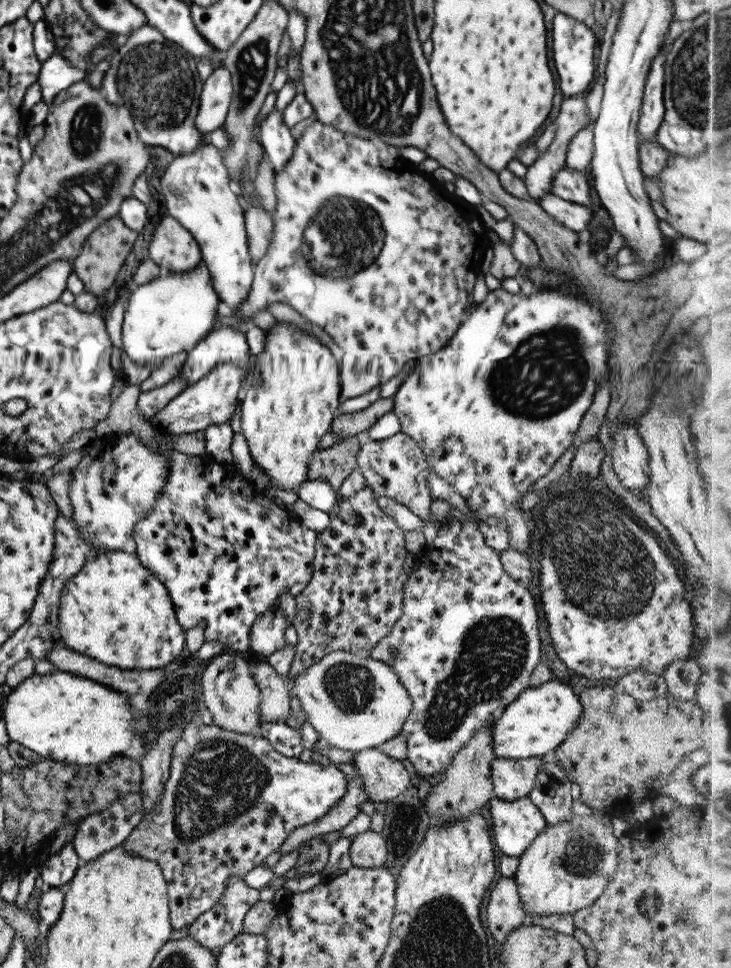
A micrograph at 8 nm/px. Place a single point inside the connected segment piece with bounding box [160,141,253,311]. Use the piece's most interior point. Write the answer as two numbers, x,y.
196,189

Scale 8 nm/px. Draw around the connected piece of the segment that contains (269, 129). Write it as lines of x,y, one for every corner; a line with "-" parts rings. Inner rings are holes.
274,110
260,123
258,144
274,173
281,173
289,163
296,142
282,122
282,112

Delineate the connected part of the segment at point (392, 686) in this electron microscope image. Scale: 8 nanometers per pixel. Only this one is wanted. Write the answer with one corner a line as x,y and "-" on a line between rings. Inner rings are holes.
346,651
329,652
322,660
303,669
290,681
291,696
297,698
305,713
307,724
319,735
319,740
339,750
354,753
368,748
379,748
380,744
400,734
401,726
411,711
411,698
399,682
393,668
372,660
369,656
358,656

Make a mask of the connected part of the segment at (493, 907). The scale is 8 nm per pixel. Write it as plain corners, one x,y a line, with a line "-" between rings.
499,878
485,904
485,924
498,944
503,944
509,932
525,922
516,887
514,878

